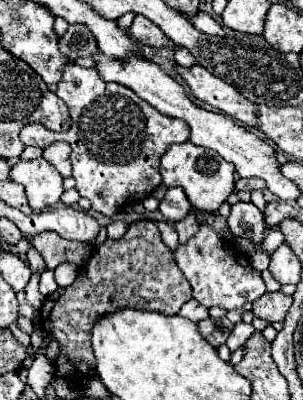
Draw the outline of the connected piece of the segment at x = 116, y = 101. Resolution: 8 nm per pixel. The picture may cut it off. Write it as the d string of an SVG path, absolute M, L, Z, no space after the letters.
M67 64L57 96L69 106L71 128L67 132L51 132L41 124L27 124L21 130L21 140L41 150L59 140L67 142L71 146L75 188L101 214L115 216L127 202L149 198L161 184L161 174L157 172L159 158L171 144L189 140L189 126L183 120L163 116L121 84L103 82L95 68Z

